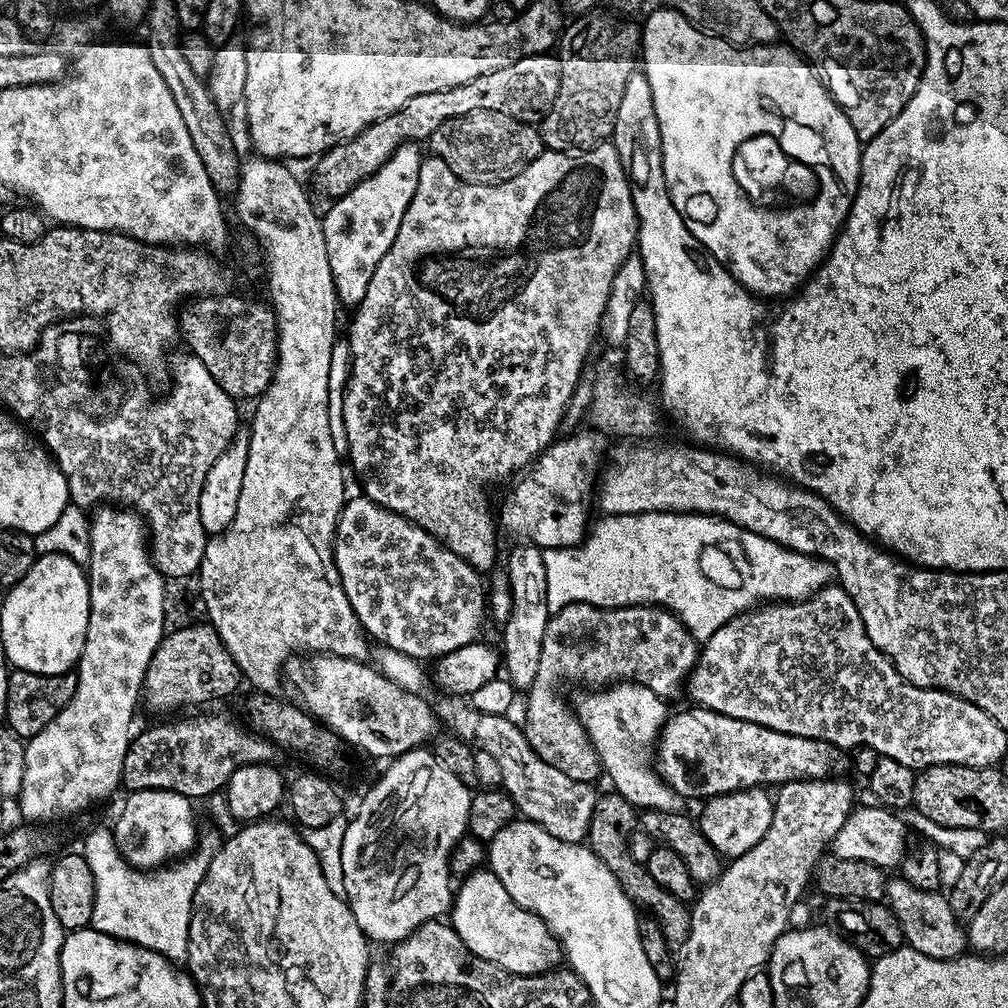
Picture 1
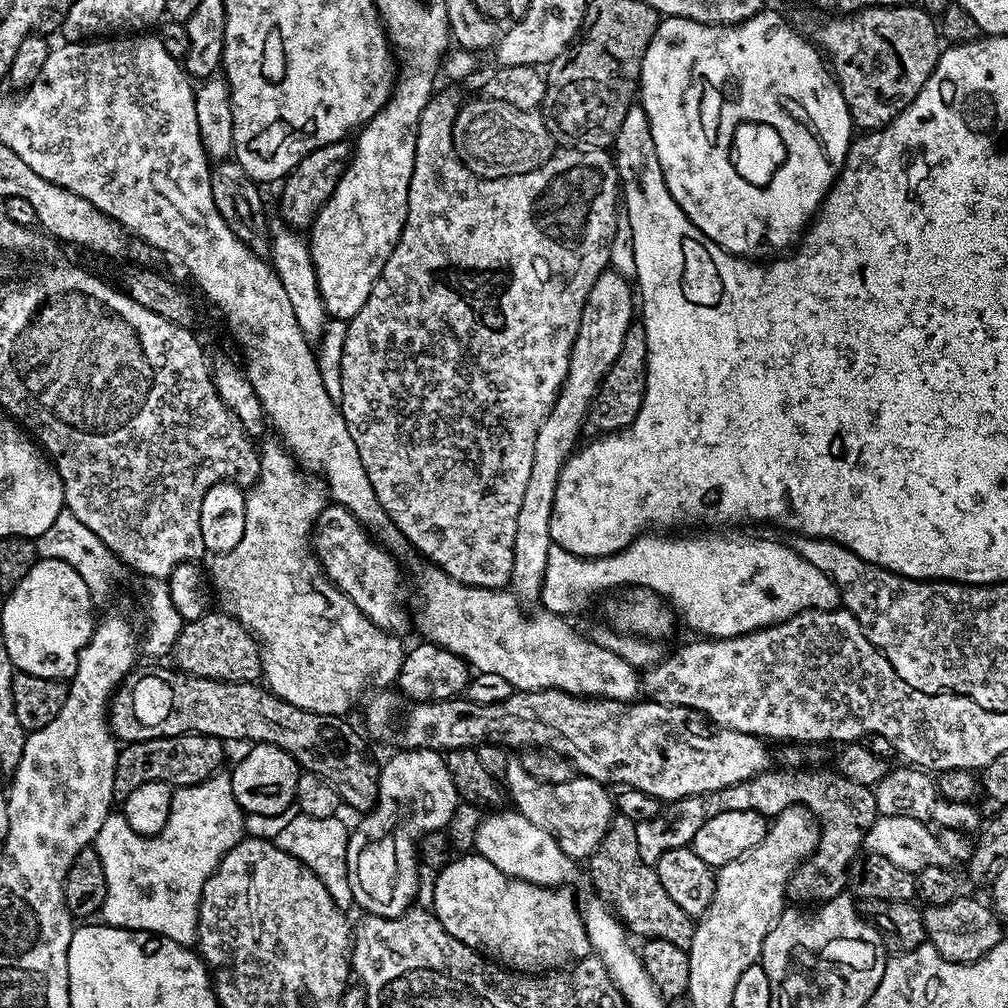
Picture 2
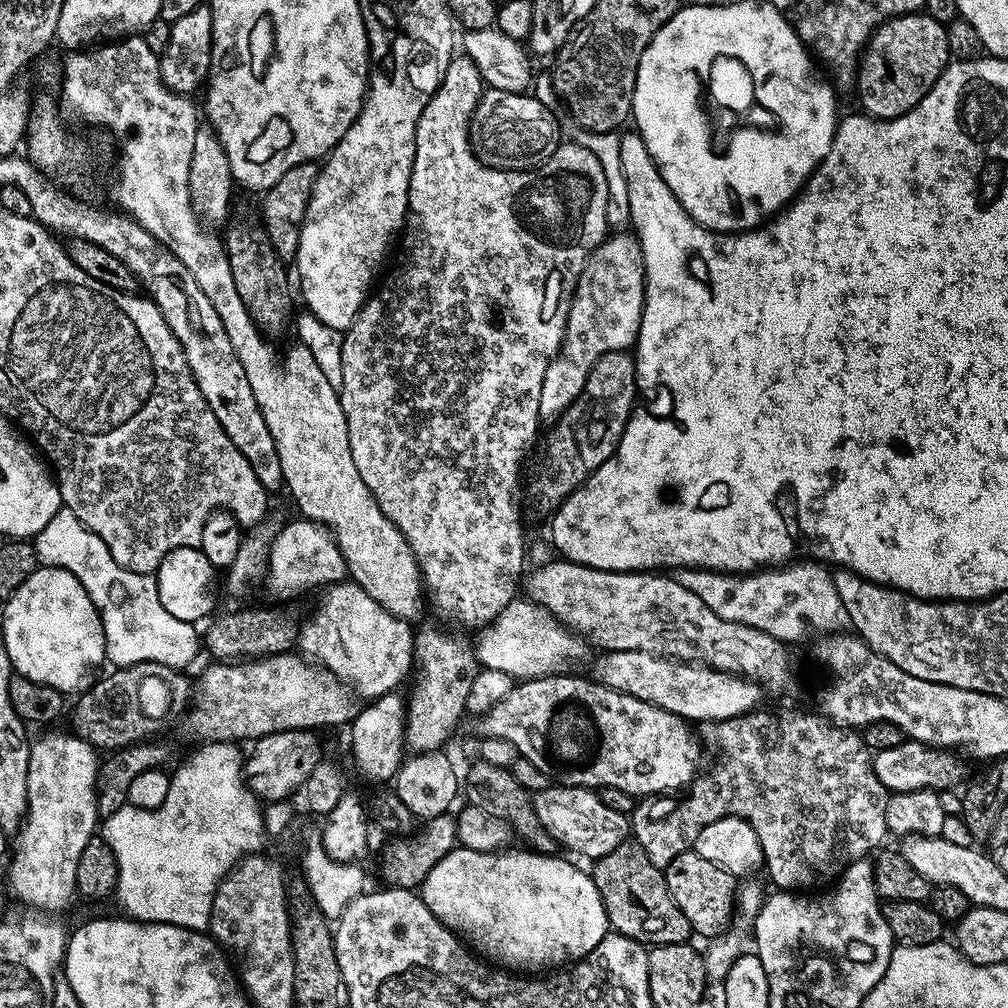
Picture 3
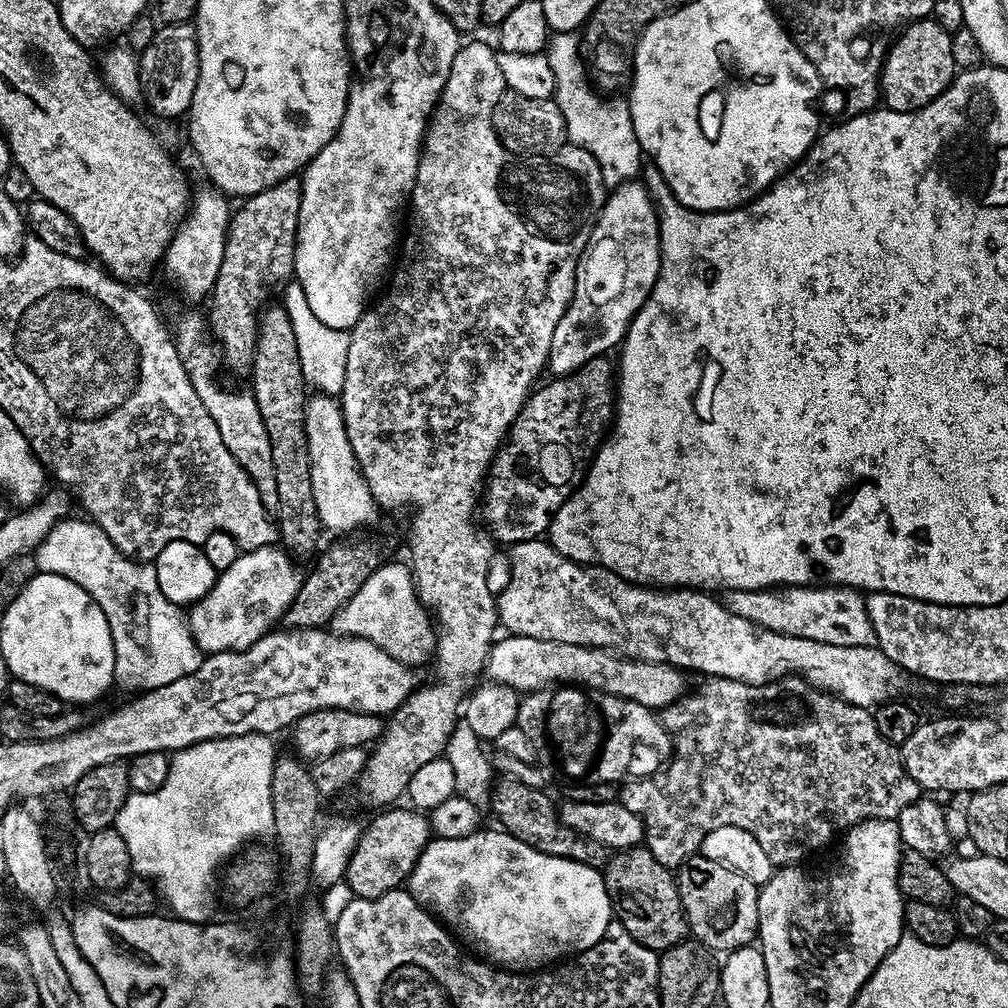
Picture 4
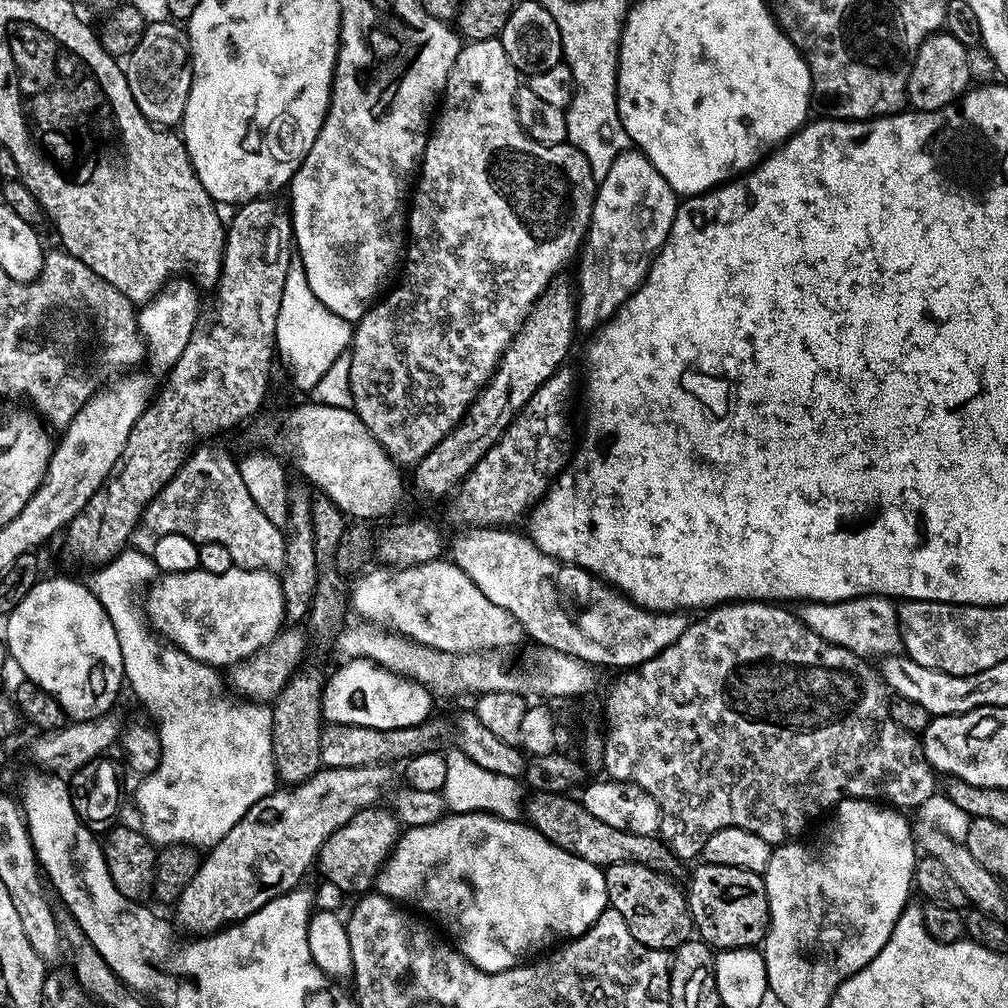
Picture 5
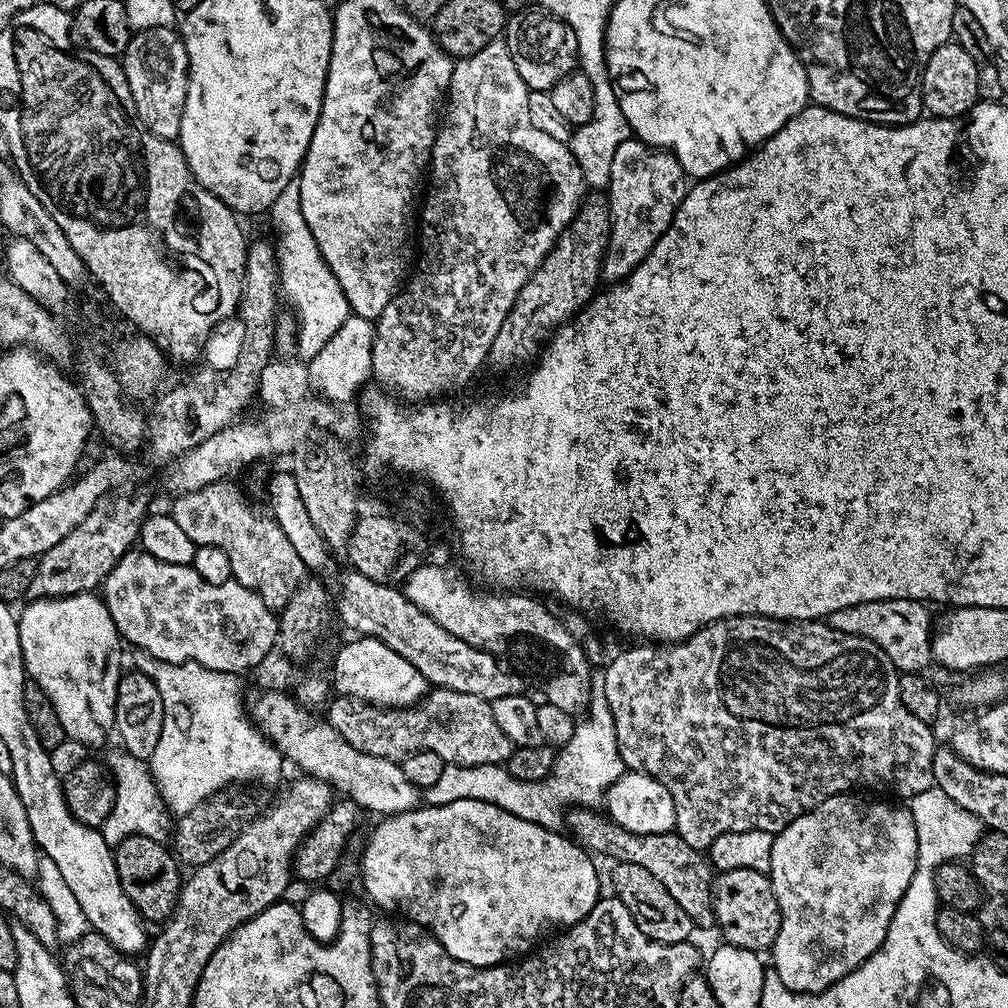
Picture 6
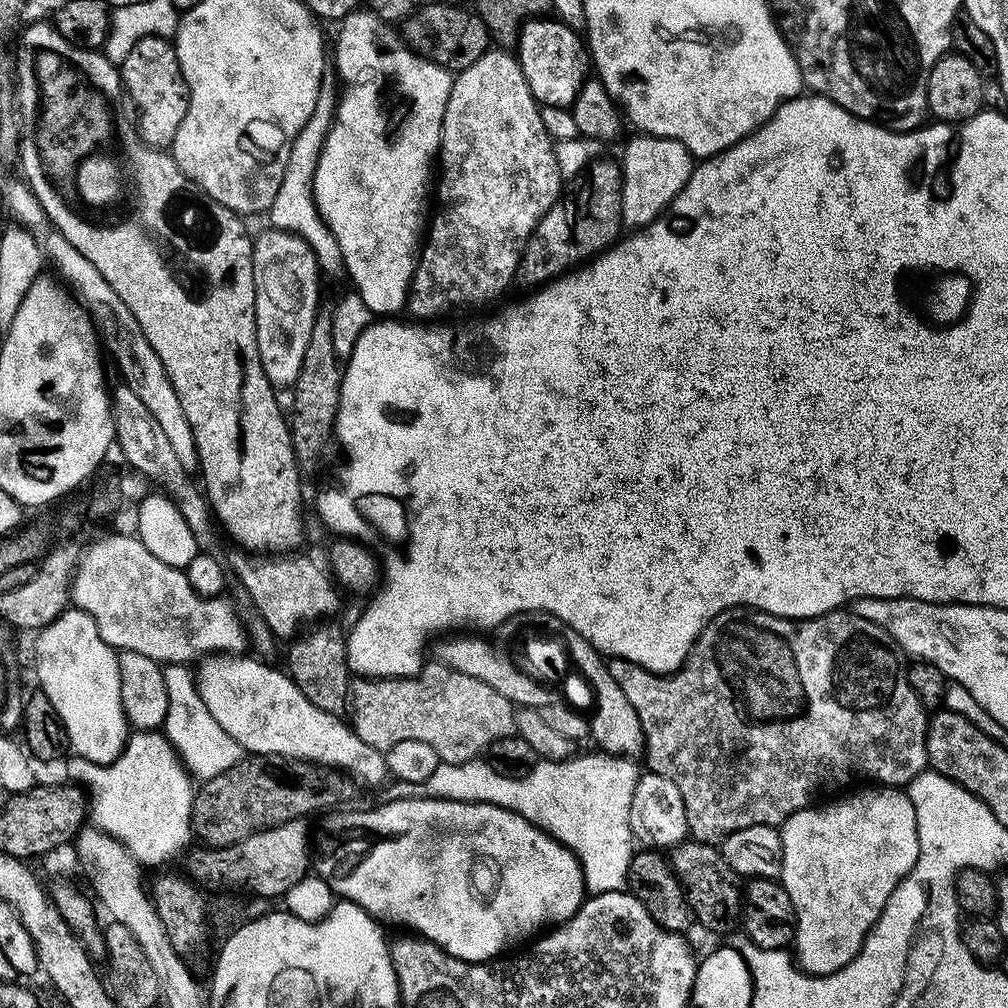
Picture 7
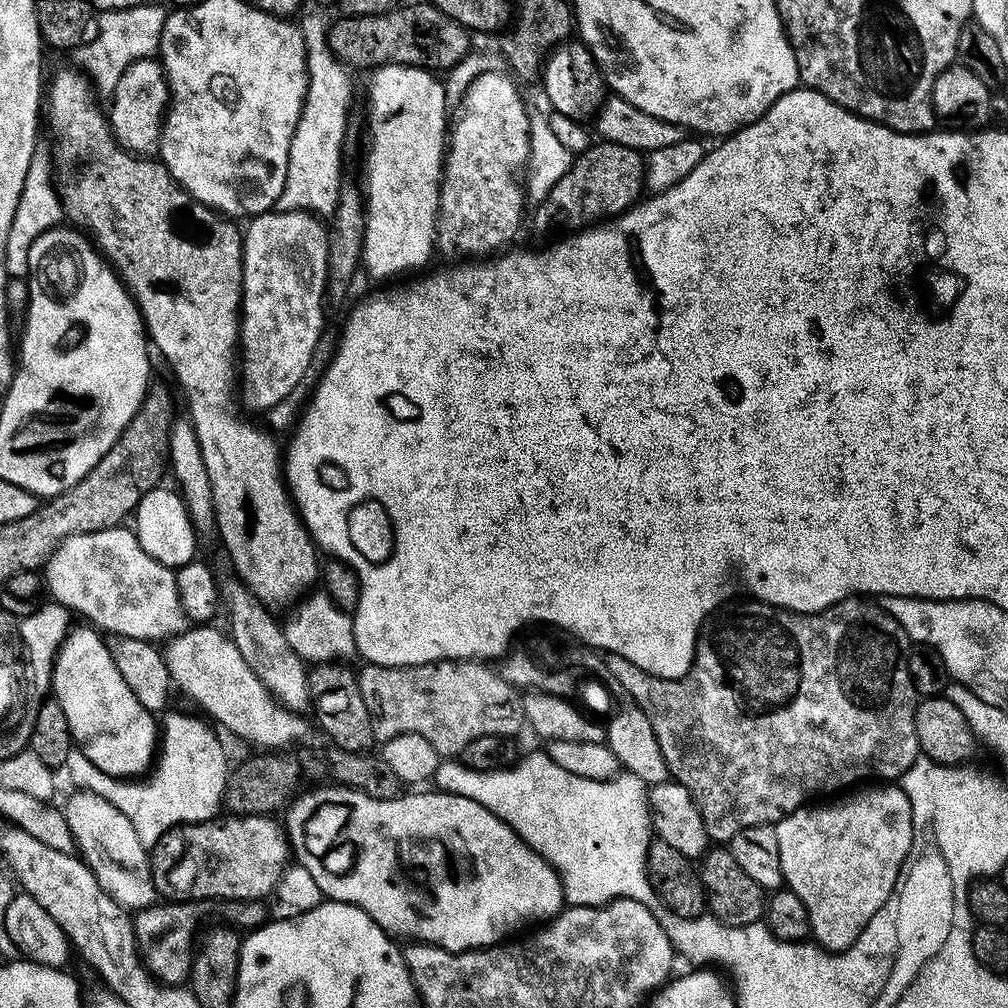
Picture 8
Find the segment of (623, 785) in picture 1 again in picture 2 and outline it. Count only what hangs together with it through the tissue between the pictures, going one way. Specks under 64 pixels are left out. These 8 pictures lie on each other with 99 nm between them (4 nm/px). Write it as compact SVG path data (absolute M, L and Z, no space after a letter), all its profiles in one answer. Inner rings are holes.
M425 563L424 569L420 568L416 572L416 628L421 632L425 641L442 646L446 650L450 650L454 654L458 654L465 660L476 672L485 672L486 674L498 674L502 678L506 678L506 682L510 682L513 690L518 692L537 692L538 690L546 690L547 688L557 688L563 692L569 692L572 696L587 696L589 698L599 698L601 700L623 700L632 702L641 695L642 680L638 675L637 669L631 664L627 664L625 660L618 654L614 654L610 650L606 650L602 646L596 644L595 639L583 636L580 632L575 632L570 625L567 624L563 615L537 610L533 616L524 616L521 601L517 599L511 591L497 590L495 588L470 588L460 584L454 578L450 578L442 571L441 568L434 564Z

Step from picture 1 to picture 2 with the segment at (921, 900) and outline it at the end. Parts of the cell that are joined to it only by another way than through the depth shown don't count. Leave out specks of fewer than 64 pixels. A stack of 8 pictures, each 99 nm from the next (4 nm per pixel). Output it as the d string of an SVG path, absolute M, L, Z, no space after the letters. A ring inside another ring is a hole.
M961 894L942 906L928 906L923 909L927 943L932 944L934 950L938 950L943 960L955 964L973 964L990 950L994 950L994 946L998 946L1002 938L1002 920L985 901L984 904L980 900L971 900L967 894Z

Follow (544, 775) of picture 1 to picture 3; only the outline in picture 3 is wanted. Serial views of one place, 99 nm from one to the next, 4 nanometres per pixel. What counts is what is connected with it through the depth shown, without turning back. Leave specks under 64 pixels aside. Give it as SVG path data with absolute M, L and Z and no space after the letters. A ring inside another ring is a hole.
M553 786L543 788L532 797L532 805L538 814L538 822L557 845L569 848L580 856L589 856L595 862L601 856L610 854L614 846L618 846L630 836L630 820L627 815L610 810L600 802L597 793L591 788L573 788L571 786Z

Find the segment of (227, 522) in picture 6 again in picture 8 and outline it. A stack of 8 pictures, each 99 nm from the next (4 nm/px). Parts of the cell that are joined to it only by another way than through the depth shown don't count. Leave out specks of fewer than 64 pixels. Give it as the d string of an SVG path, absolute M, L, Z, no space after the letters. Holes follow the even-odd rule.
M309 591L288 614L288 621L285 619L282 624L286 642L290 642L294 654L298 654L305 665L348 662L351 656L357 655L353 617L338 608L325 591Z

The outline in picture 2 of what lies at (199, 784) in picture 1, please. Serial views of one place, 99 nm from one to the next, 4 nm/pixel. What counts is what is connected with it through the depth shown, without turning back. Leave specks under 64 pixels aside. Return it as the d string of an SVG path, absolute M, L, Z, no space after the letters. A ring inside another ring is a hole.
M191 732L185 736L167 736L157 740L143 740L133 744L124 744L118 754L114 770L114 790L112 799L116 802L127 801L128 796L138 786L146 782L166 782L176 788L185 788L187 784L197 784L221 771L225 745L213 736L203 736Z

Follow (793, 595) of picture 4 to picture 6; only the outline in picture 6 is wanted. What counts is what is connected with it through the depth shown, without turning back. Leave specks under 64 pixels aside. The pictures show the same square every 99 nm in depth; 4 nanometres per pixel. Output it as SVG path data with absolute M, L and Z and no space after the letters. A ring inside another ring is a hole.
M875 600L862 602L858 606L846 606L838 610L830 618L834 630L842 630L846 634L858 634L870 642L874 642L890 658L890 662L901 673L917 672L924 670L927 664L933 663L932 659L932 634L934 631L934 616L928 613L929 605L918 600Z

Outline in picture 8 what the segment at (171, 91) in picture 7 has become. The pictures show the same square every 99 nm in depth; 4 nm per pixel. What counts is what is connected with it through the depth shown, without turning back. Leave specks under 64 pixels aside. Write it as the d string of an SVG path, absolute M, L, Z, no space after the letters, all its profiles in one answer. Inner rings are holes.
M159 59L130 62L130 66L122 70L122 78L118 78L118 86L114 86L110 100L112 105L106 108L108 125L121 148L133 156L155 157L160 150L160 135L170 103L168 81L164 79L164 67Z

